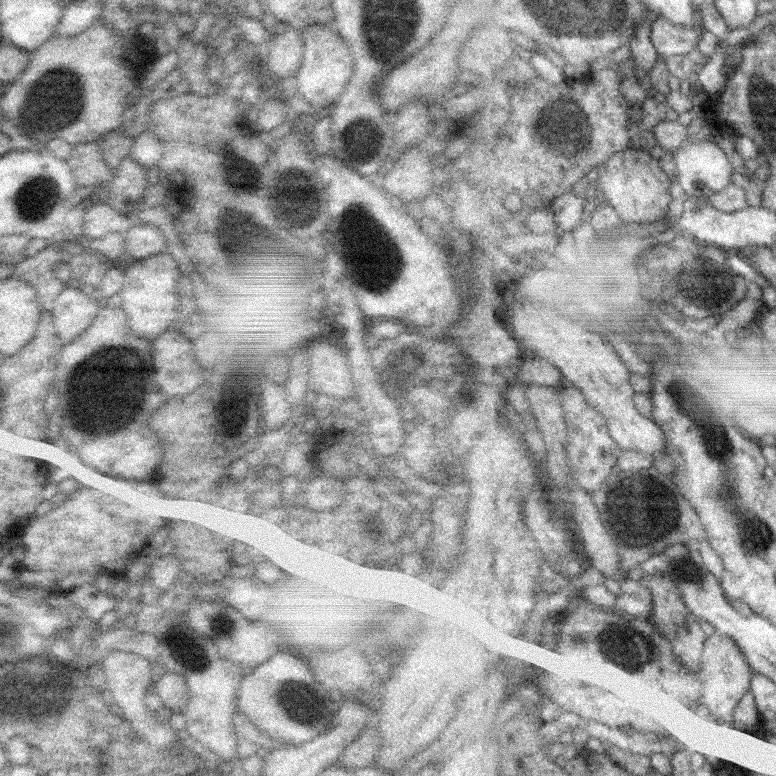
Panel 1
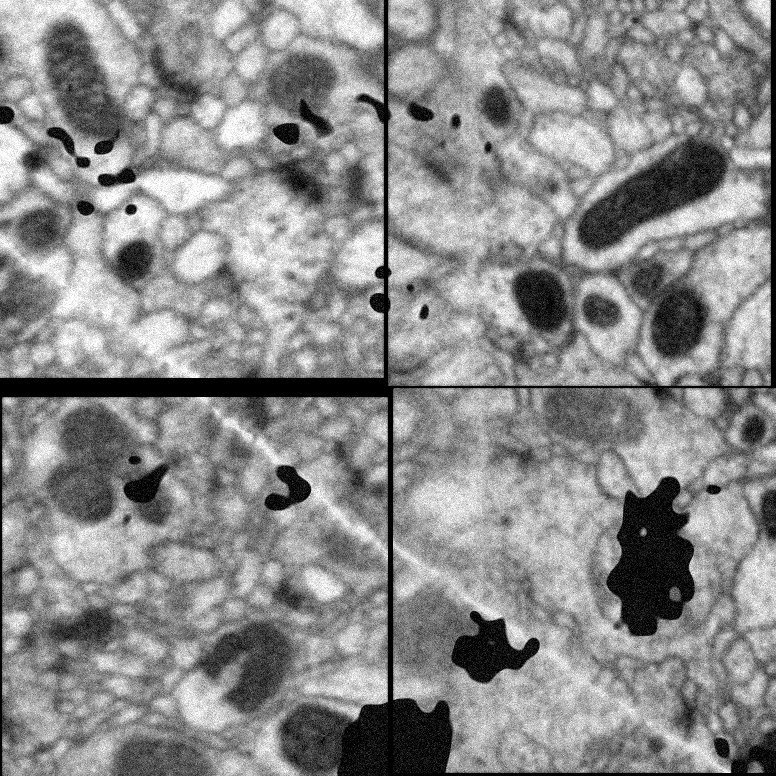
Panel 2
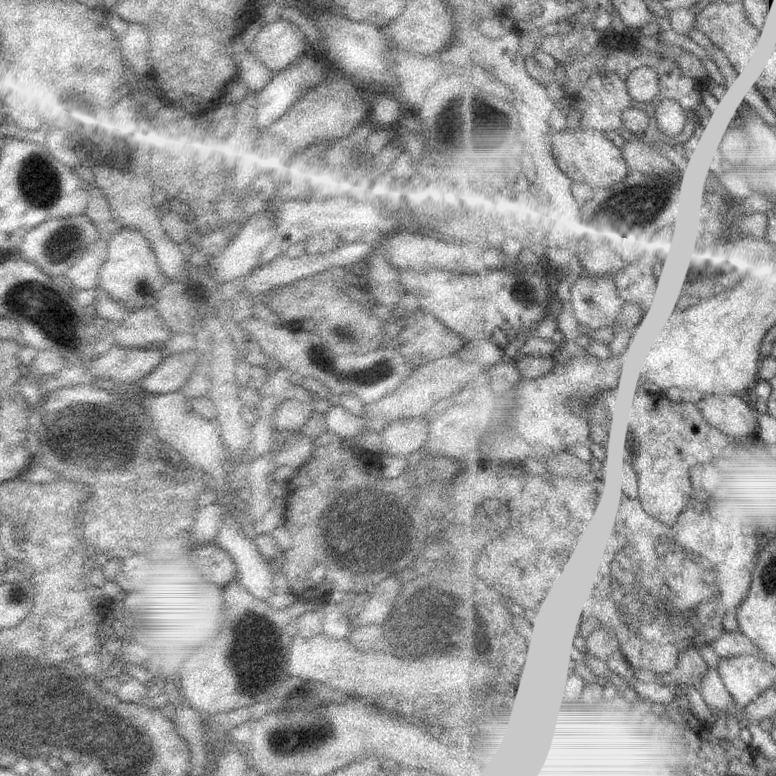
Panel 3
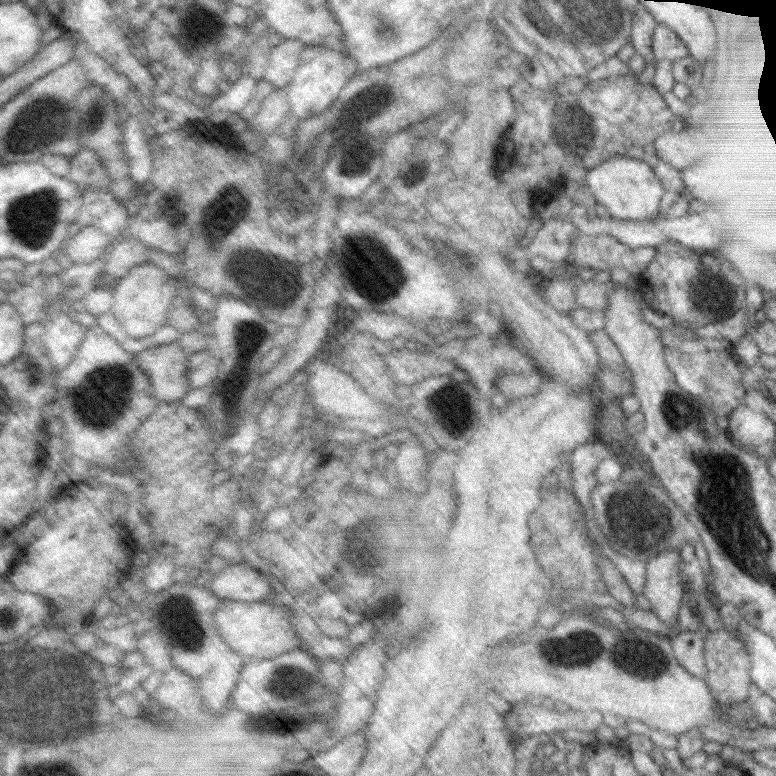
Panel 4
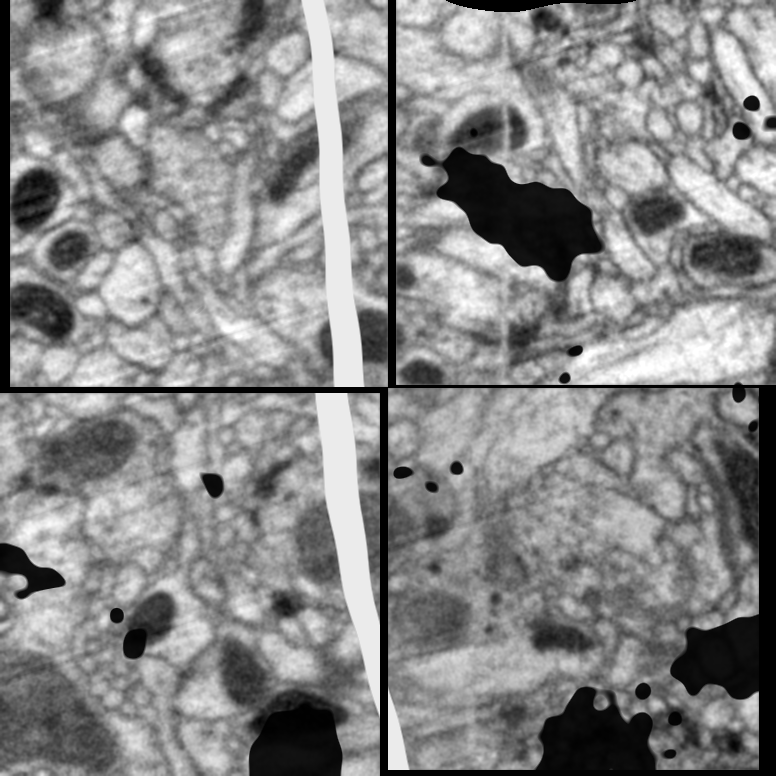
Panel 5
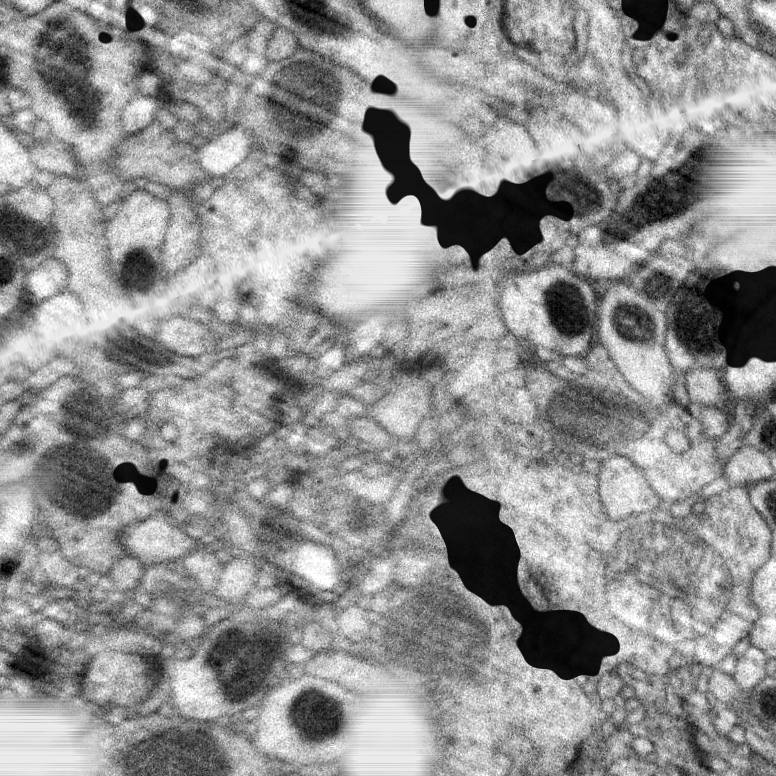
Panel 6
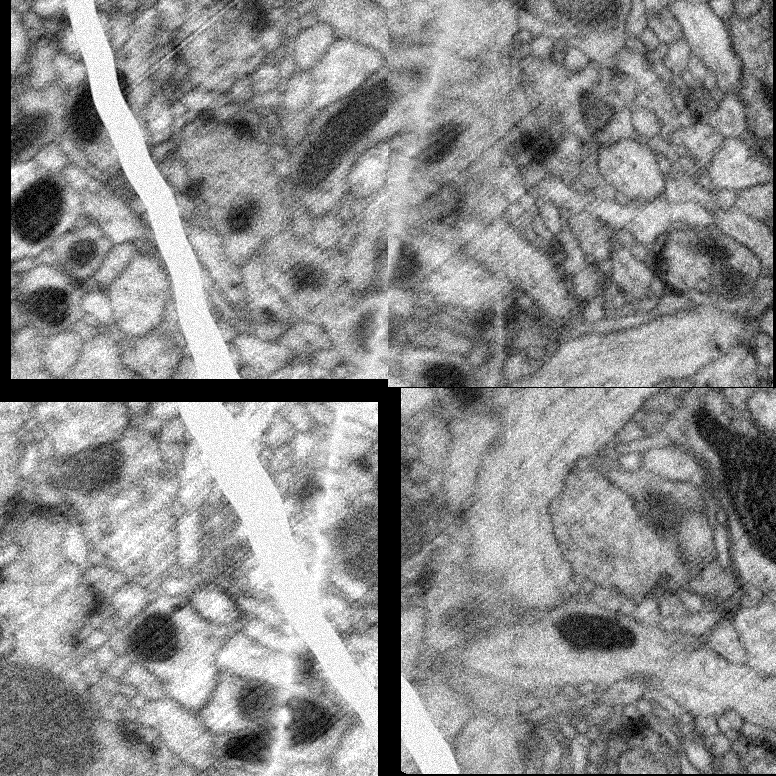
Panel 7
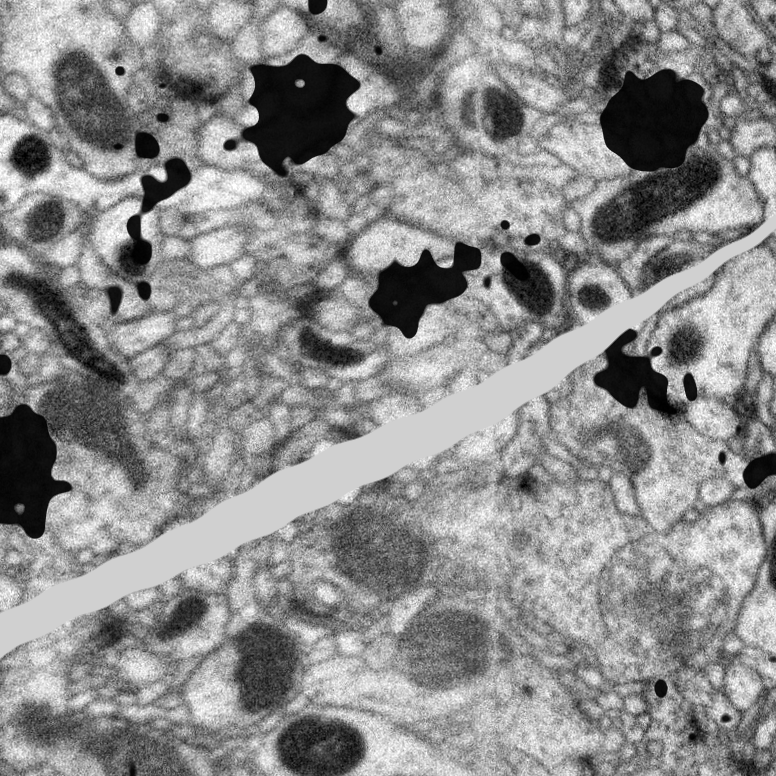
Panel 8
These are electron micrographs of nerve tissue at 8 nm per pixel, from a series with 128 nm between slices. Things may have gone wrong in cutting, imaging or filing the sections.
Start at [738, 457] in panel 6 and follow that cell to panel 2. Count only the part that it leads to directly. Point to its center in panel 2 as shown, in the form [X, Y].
[733, 467]

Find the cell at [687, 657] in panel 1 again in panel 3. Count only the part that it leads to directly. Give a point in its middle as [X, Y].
[746, 678]

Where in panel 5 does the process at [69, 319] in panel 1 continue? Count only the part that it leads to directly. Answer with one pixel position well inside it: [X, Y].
[58, 362]

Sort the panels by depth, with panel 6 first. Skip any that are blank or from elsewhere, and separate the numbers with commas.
6, 2, 8, 3, 5, 7, 4, 1

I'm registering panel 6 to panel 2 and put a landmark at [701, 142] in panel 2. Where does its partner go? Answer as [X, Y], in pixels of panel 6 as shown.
[717, 145]

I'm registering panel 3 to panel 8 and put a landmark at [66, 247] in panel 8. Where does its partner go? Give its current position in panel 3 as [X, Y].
[74, 269]

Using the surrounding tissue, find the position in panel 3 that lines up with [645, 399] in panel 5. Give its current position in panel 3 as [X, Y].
[654, 411]

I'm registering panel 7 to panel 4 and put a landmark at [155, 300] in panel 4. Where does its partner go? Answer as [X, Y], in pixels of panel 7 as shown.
[152, 302]

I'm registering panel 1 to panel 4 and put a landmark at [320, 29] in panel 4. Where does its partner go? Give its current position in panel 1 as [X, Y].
[325, 18]

